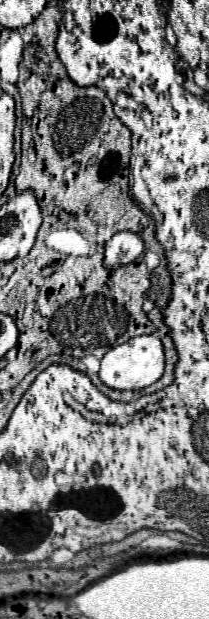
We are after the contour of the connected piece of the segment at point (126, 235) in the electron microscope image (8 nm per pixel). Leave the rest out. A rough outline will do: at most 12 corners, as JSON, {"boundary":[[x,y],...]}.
{"boundary":[[130,231],[116,233],[104,245],[110,271],[144,253],[142,239]]}

